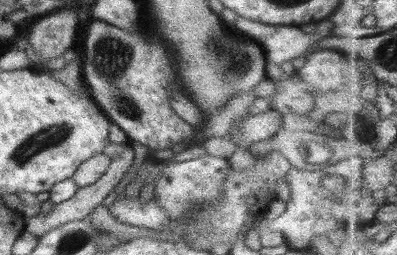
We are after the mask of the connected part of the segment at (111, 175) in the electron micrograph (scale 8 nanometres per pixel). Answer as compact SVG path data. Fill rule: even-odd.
M130 141L123 143L123 146L123 152L111 158L112 161L109 163L107 170L95 182L93 182L93 184L79 187L76 194L71 196L71 198L68 198L63 202L54 203L48 213L43 215L35 214L28 218L25 217L24 230L39 238L45 232L49 232L66 222L89 217L93 208L99 206L101 200L103 200L103 198L115 188L124 175L124 172L127 171L128 166L133 162L133 149L131 148Z

